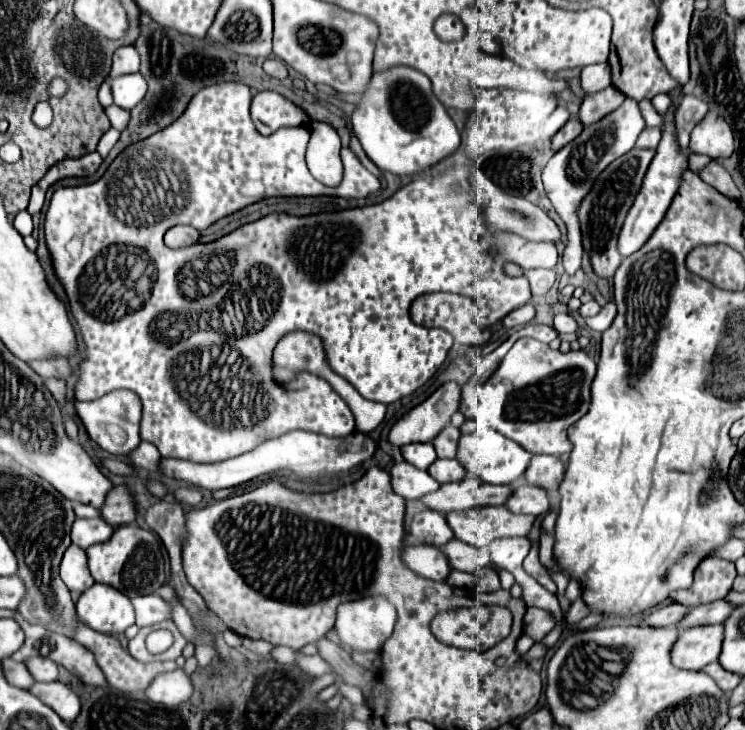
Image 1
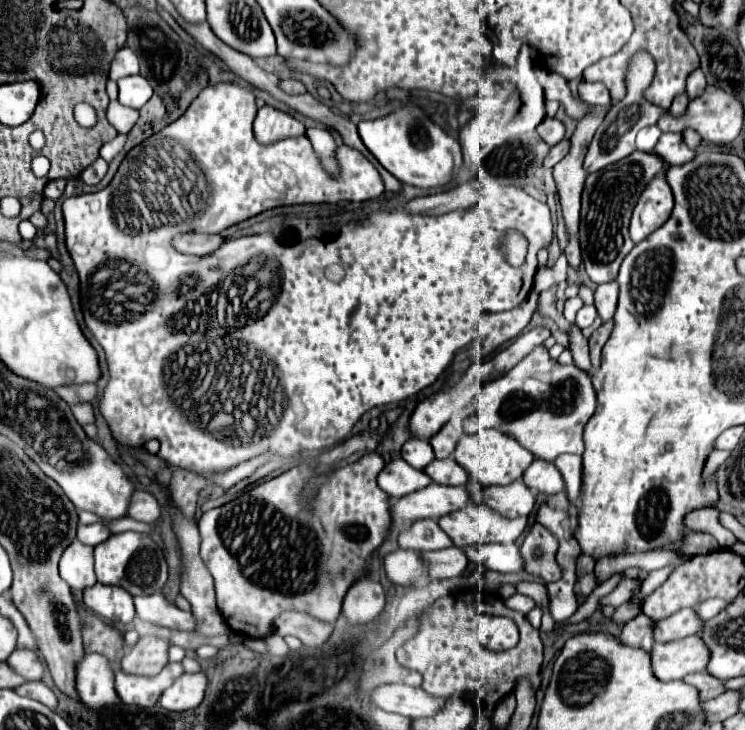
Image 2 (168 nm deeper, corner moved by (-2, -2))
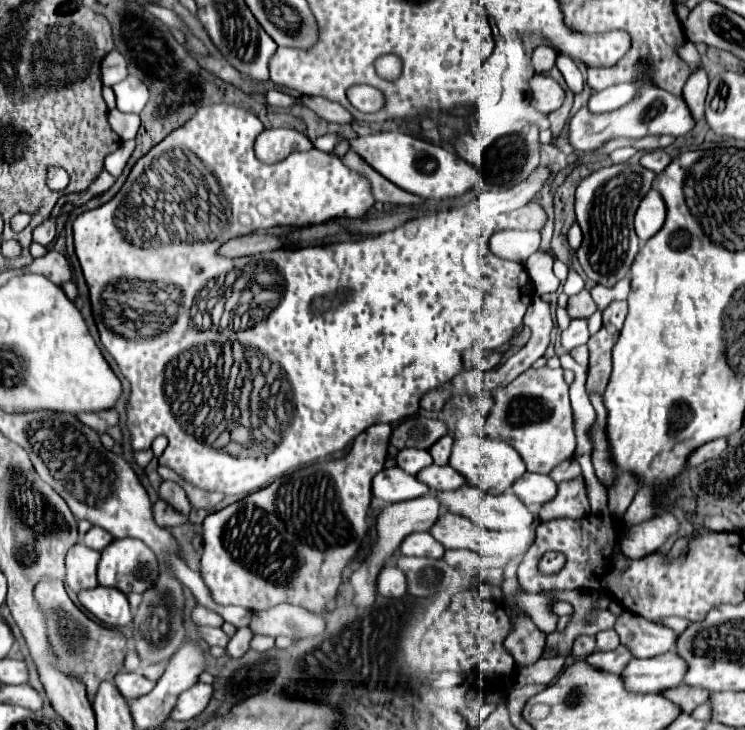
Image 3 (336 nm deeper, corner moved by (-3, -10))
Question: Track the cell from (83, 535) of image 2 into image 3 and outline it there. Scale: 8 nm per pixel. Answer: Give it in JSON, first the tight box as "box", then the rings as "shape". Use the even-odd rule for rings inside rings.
{"box":[84,526,114,552],"shape":[[[92,526],[92,528],[86,532],[86,536],[84,536],[84,544],[86,544],[88,548],[92,548],[92,550],[98,550],[98,552],[104,550],[112,540],[114,540],[112,534],[106,532],[106,530],[102,530],[102,528],[98,528],[98,526]]]}

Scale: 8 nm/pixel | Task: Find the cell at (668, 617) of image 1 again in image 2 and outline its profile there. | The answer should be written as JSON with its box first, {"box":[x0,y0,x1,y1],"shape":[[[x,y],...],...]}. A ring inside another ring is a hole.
{"box":[621,614,655,650],"shape":[[[639,614],[635,616],[633,620],[629,620],[621,632],[621,640],[629,646],[635,646],[635,648],[643,648],[643,650],[651,650],[653,644],[655,644],[655,638],[653,638],[653,626],[655,626],[655,620],[645,616],[645,614]]]}

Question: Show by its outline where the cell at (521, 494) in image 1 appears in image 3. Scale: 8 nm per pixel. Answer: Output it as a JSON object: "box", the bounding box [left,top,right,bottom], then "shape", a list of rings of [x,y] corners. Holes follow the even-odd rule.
{"box":[436,484,534,530],"shape":[[[464,484],[458,490],[436,492],[436,494],[438,494],[438,498],[442,498],[442,506],[446,506],[448,512],[462,514],[462,516],[470,518],[474,524],[486,526],[486,530],[514,530],[514,528],[530,526],[534,522],[532,512],[510,490],[506,494],[502,494],[502,496],[490,496],[490,494],[482,494],[480,490],[476,490],[476,486]]]}

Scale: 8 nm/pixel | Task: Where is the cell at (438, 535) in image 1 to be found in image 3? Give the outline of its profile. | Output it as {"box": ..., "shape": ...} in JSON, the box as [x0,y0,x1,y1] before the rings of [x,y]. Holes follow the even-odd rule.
{"box":[400,532,444,558],"shape":[[[416,532],[410,534],[402,546],[400,552],[404,556],[428,556],[428,558],[442,558],[444,546],[432,538],[430,532]]]}

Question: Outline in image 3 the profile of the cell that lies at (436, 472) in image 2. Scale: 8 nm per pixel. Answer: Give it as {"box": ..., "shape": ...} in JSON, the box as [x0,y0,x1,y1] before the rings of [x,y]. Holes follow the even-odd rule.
{"box":[416,464,466,490],"shape":[[[430,464],[426,470],[418,472],[416,478],[420,482],[424,482],[426,486],[430,486],[430,490],[456,490],[462,484],[466,484],[466,480],[462,478],[462,474],[458,474],[454,468],[450,466],[438,466],[438,464]]]}

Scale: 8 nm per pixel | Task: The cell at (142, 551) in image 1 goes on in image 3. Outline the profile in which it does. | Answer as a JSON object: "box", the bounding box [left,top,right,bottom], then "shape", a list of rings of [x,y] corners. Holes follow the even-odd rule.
{"box":[98,538,160,594],"shape":[[[134,538],[114,540],[114,542],[110,542],[110,546],[106,546],[106,550],[102,550],[102,560],[98,564],[100,586],[118,588],[124,594],[128,594],[128,592],[140,592],[142,594],[144,590],[148,590],[156,582],[158,574],[160,574],[158,560],[156,560],[154,552],[142,540],[134,540]]]}

